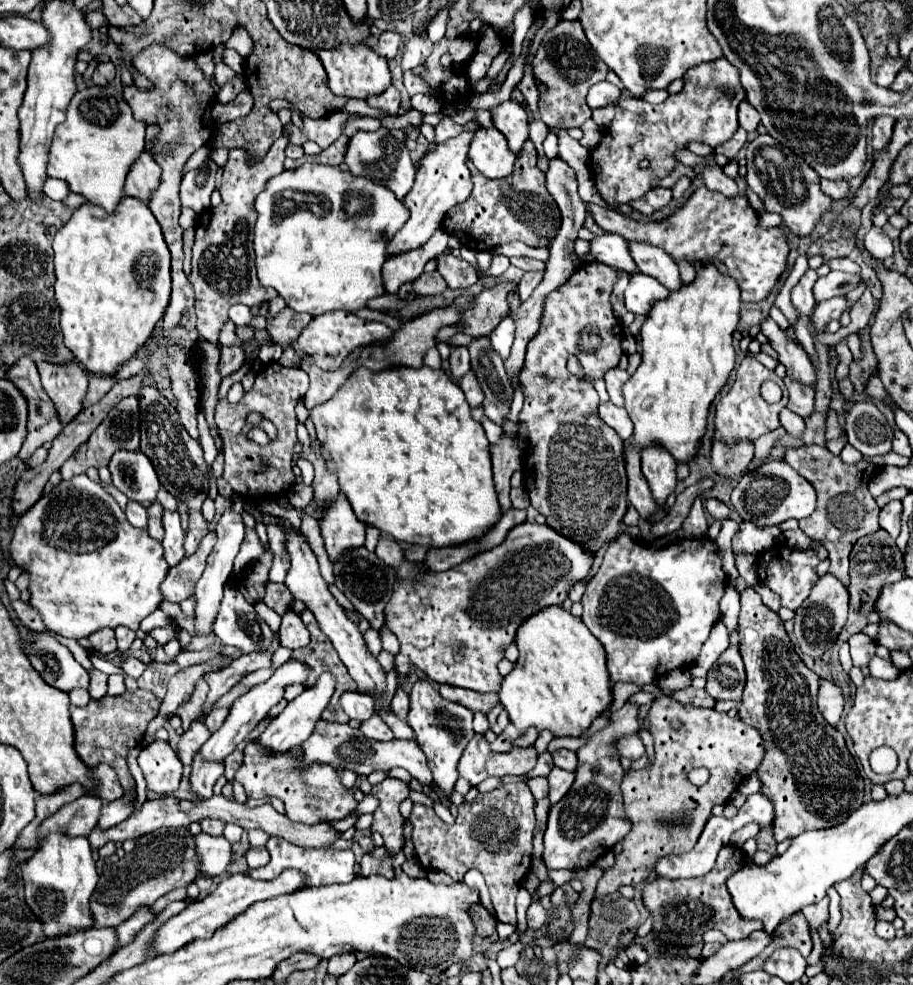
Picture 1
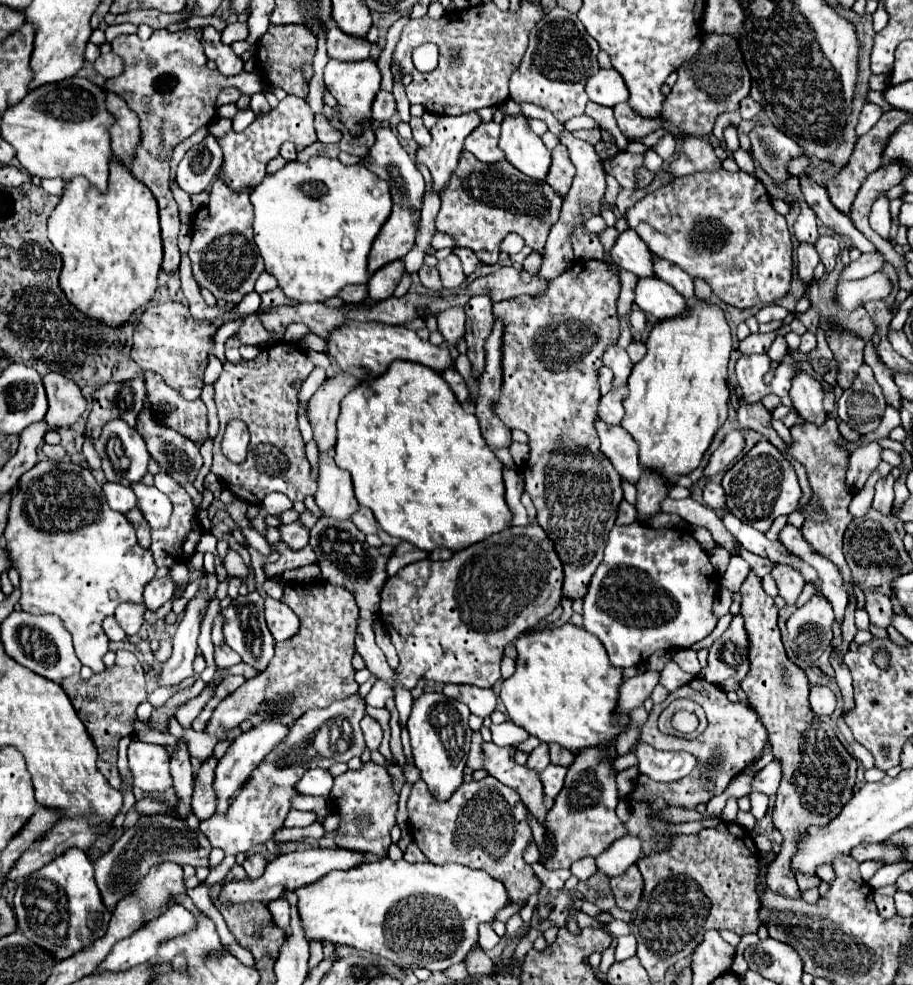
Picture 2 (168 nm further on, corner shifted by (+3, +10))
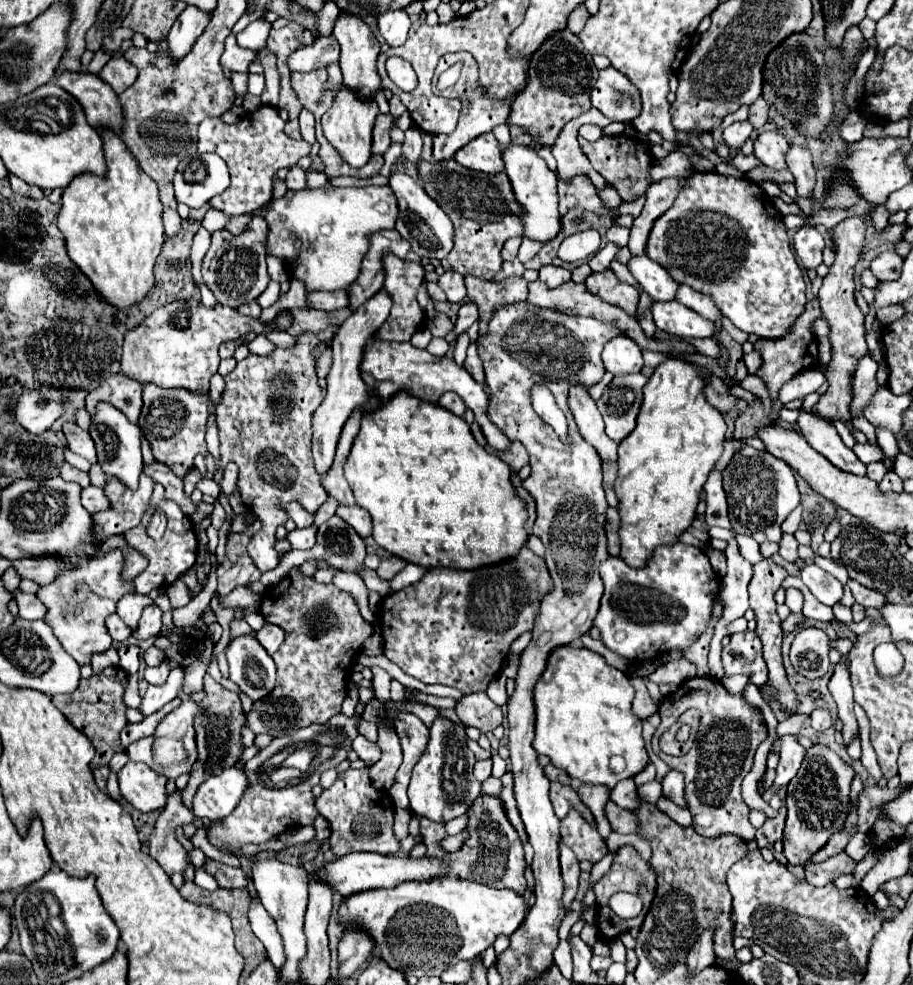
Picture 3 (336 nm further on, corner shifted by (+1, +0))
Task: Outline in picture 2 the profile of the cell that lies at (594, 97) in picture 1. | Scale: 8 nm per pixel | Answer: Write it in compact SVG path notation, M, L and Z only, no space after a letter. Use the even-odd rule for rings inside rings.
M600 69L586 83L586 93L590 101L604 105L604 107L614 107L618 103L628 101L626 83L616 69Z

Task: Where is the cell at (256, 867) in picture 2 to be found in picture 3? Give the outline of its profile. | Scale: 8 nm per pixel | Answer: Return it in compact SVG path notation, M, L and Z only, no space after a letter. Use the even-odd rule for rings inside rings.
M260 895L250 899L248 919L250 919L254 935L264 943L270 961L274 963L276 969L280 969L280 963L284 963L284 949L280 943L280 935L276 931L276 921L272 919L272 915L268 915L264 905L260 903Z

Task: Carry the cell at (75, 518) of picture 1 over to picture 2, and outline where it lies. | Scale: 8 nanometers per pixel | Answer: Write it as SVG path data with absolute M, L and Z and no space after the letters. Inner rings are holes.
M42 461L36 463L18 481L16 493L10 501L8 523L4 529L6 549L10 551L12 563L20 573L20 605L24 611L34 615L58 615L66 629L72 633L74 649L82 665L88 665L94 673L104 673L102 663L108 651L109 639L102 623L104 617L114 615L114 609L122 601L142 603L142 591L152 581L156 565L150 549L142 549L136 541L136 531L122 513L110 509L102 499L102 487L96 483L88 469L78 467L72 461Z

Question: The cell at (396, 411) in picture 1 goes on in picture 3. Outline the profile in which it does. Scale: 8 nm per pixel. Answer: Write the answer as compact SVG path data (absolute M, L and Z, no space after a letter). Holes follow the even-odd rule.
M404 391L392 395L392 399L380 403L376 409L362 413L360 431L346 459L344 475L354 491L356 503L372 515L374 541L408 563L476 569L516 555L526 543L528 531L524 523L528 513L508 479L508 463L496 455L488 455L472 437L462 417L452 415L436 403L424 403Z

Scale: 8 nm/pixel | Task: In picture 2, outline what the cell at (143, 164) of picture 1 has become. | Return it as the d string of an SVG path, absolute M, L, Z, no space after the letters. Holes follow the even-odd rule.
M106 91L106 107L114 115L114 125L110 127L114 157L120 159L124 165L130 165L136 145L140 141L138 115L126 105L126 101L122 101L122 97L110 91Z

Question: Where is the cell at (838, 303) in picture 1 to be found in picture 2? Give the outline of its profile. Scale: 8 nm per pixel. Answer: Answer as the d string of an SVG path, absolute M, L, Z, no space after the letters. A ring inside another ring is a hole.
M874 273L866 279L840 281L836 287L838 303L842 309L856 309L872 299L886 299L892 293L892 281L884 273Z

